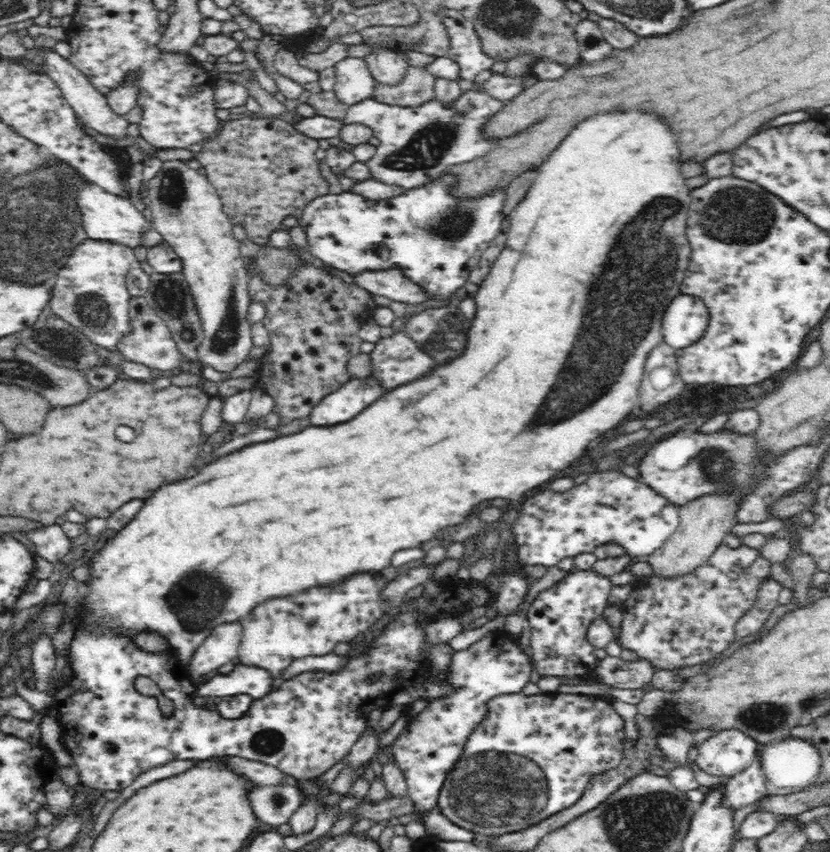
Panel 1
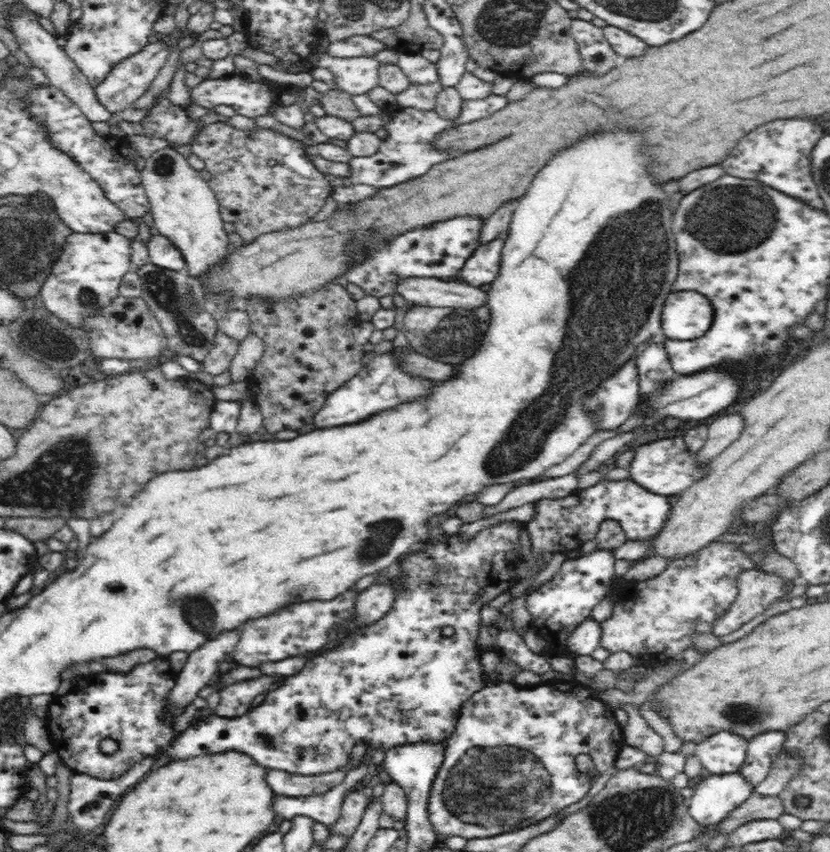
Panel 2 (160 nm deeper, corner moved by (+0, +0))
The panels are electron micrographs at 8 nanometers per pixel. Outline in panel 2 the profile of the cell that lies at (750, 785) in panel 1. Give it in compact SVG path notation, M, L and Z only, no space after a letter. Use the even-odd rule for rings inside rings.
M768 730L748 740L747 758L739 772L754 787L767 777L772 763L782 754L785 736L782 730Z

